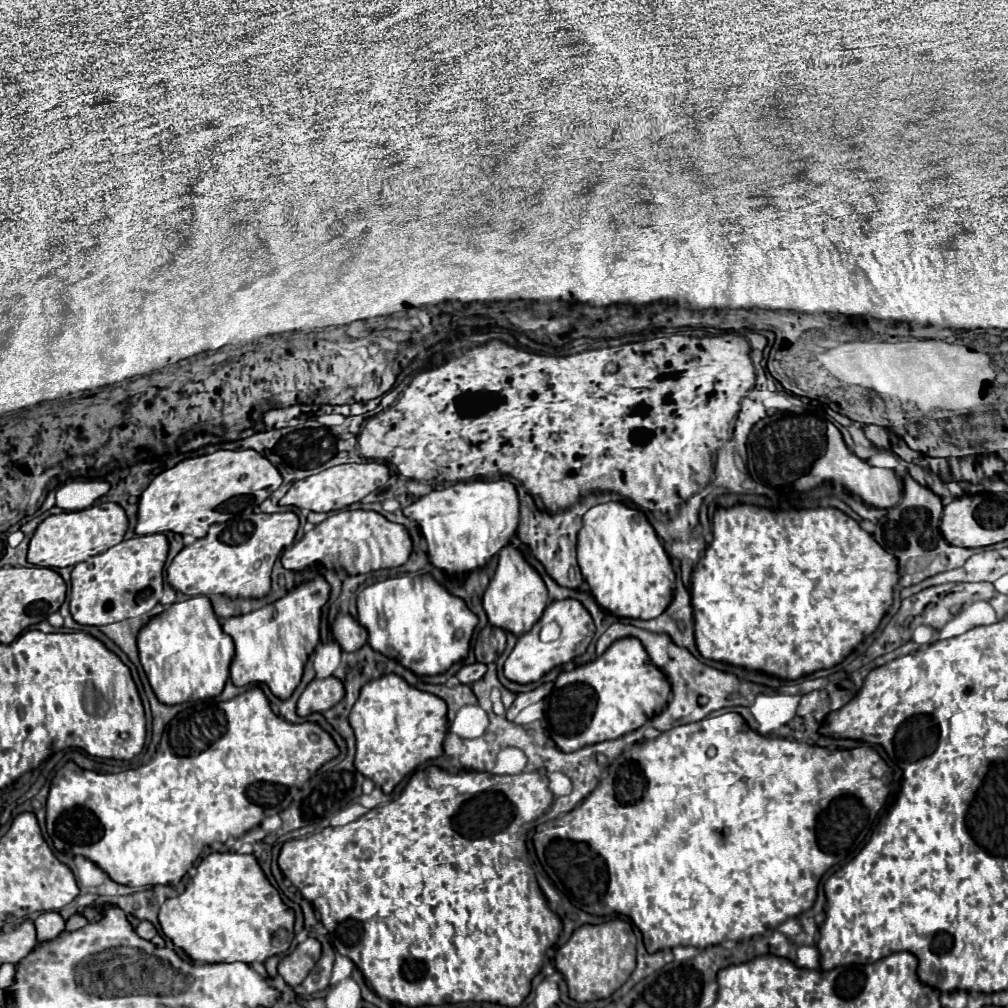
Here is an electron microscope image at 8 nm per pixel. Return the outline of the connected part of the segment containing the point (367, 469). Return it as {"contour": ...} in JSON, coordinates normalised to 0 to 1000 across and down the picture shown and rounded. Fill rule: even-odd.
{"contour":[[[361,458],[361,460],[337,460],[331,464],[325,464],[321,468],[315,468],[312,472],[306,472],[302,476],[296,476],[288,482],[288,486],[278,496],[280,502],[294,502],[298,506],[310,506],[310,508],[335,508],[339,504],[345,504],[347,500],[357,498],[361,492],[371,488],[377,480],[385,478],[385,464],[383,460],[375,458]]]}

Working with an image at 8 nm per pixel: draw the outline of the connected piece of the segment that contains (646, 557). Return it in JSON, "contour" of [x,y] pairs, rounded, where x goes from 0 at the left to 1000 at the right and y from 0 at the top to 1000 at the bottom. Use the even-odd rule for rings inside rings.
{"contour":[[[617,498],[593,500],[579,510],[579,522],[573,528],[573,562],[593,601],[613,613],[647,615],[667,595],[671,569],[657,538],[639,508]]]}

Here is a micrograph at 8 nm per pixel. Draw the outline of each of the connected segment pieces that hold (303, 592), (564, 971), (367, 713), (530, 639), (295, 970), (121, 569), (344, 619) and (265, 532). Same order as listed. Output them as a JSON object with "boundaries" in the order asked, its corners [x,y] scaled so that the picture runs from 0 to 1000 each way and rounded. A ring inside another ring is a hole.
{"boundaries":[[[[315,571],[288,585],[282,593],[266,599],[248,609],[230,611],[222,615],[220,623],[230,631],[234,649],[228,663],[228,675],[232,681],[264,679],[278,694],[290,690],[298,679],[302,659],[317,637],[317,605],[327,593],[325,577]]],[[[615,911],[591,919],[575,919],[567,931],[552,944],[552,962],[563,976],[563,988],[571,994],[589,994],[605,990],[631,960],[631,929],[627,917]]],[[[393,669],[361,679],[345,716],[353,728],[351,760],[381,788],[387,788],[417,758],[435,752],[444,726],[440,694],[409,683]]],[[[550,595],[538,609],[538,613],[530,619],[530,623],[522,629],[518,629],[518,633],[514,633],[508,649],[504,651],[504,655],[500,657],[500,671],[506,675],[506,677],[512,677],[512,679],[528,679],[528,677],[534,677],[540,669],[544,669],[548,663],[552,661],[558,661],[562,657],[565,657],[567,653],[571,651],[577,651],[585,639],[585,635],[589,633],[589,617],[587,617],[587,611],[583,609],[583,605],[573,597],[573,595]],[[542,617],[554,617],[556,623],[558,623],[558,629],[554,635],[550,637],[536,637],[534,629],[536,629],[536,623],[542,619]]],[[[306,929],[306,933],[296,937],[292,944],[288,944],[278,952],[276,966],[282,970],[286,978],[292,980],[306,968],[306,964],[312,960],[315,952],[317,952],[317,935]]],[[[163,530],[121,536],[109,546],[79,558],[71,565],[69,609],[77,619],[103,621],[149,607],[161,591],[167,536]]],[[[339,611],[329,619],[329,631],[337,639],[341,647],[353,647],[353,643],[359,643],[365,637],[365,627],[361,621],[357,621],[349,611]]],[[[292,508],[278,510],[246,510],[246,514],[226,516],[208,522],[206,530],[187,542],[171,556],[165,565],[173,585],[185,591],[220,589],[226,593],[262,593],[268,587],[268,567],[278,548],[292,538],[296,512]]]]}

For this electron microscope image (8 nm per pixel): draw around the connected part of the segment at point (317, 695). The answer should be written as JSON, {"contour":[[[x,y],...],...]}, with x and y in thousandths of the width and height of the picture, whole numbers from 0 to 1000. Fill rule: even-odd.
{"contour":[[[327,671],[321,675],[312,673],[304,685],[300,687],[298,694],[296,694],[296,710],[306,710],[312,706],[323,706],[327,704],[331,698],[335,698],[341,692],[341,681],[335,673]]]}

